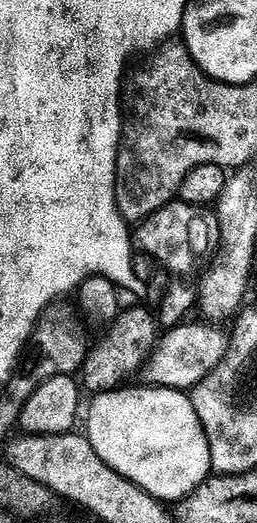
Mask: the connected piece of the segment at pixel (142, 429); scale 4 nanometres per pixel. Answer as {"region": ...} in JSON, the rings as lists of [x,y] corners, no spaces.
{"region":[[[149,386],[139,392],[115,390],[99,392],[90,404],[90,413],[85,413],[84,435],[92,442],[92,450],[104,458],[112,470],[116,470],[124,478],[128,478],[136,486],[140,486],[148,494],[163,502],[181,502],[196,491],[211,475],[210,443],[206,437],[204,426],[192,406],[189,395],[185,391]]]}

